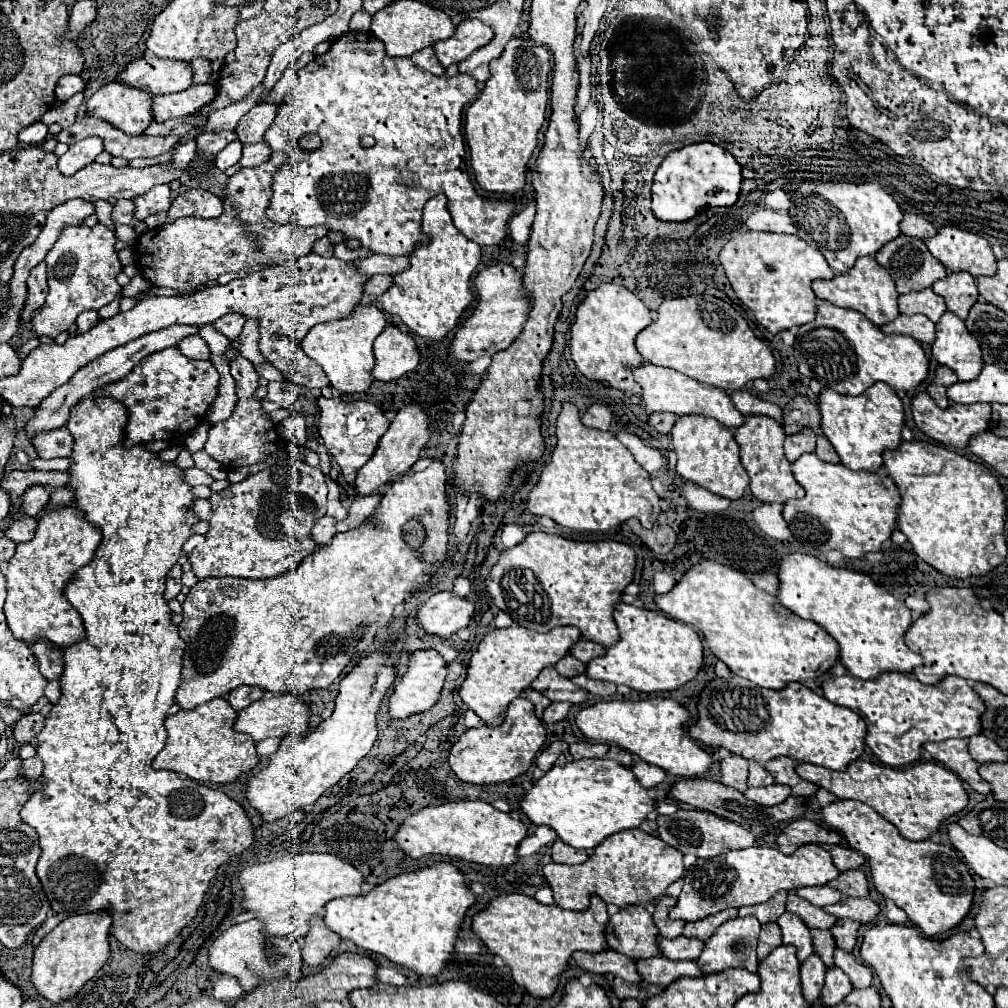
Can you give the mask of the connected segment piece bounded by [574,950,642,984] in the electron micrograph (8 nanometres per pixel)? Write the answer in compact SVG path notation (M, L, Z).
M606 950L600 954L588 954L588 952L576 952L574 960L580 968L594 972L594 974L614 974L626 982L640 984L642 978L636 970L636 962L632 958L622 956L620 952Z

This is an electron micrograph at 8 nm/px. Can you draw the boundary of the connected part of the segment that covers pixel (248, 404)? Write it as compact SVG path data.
M240 354L234 358L234 362L230 364L230 374L236 380L236 408L232 412L232 416L222 422L222 424L214 424L210 434L208 434L208 442L204 446L204 450L218 460L220 464L224 464L226 468L238 468L244 464L260 464L270 456L278 456L280 460L286 458L294 458L294 460L304 460L304 448L298 444L290 444L290 442L280 442L280 434L276 432L276 424L270 420L268 412L262 410L260 400L254 396L256 388L258 388L258 374L254 370L254 366L242 358Z

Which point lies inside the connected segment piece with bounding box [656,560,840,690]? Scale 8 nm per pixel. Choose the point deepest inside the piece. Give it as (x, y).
(750, 631)

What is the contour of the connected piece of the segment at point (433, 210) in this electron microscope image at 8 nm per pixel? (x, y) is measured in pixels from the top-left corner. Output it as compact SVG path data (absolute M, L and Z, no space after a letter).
M442 194L426 202L422 228L430 236L430 244L418 246L410 254L412 266L394 276L394 286L378 296L378 302L388 314L398 316L418 336L442 342L458 326L464 310L474 302L472 276L480 264L480 246L454 226Z

